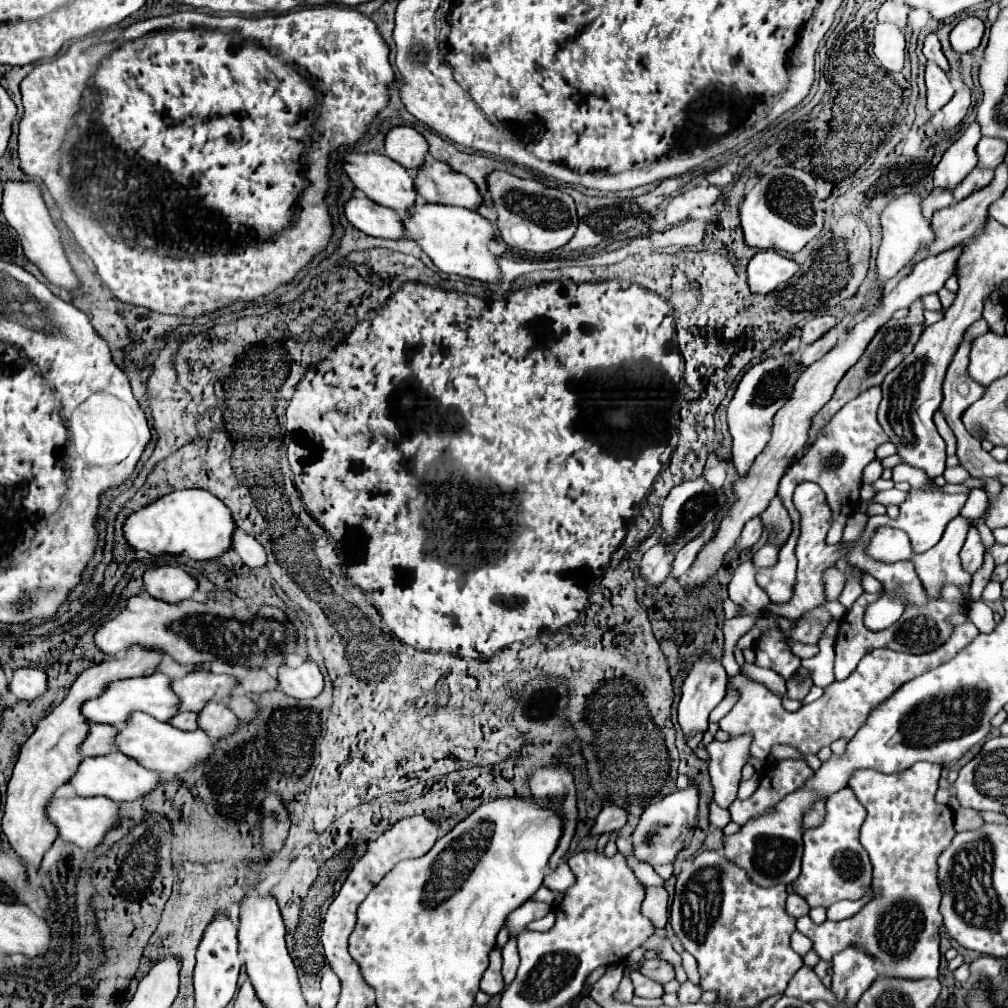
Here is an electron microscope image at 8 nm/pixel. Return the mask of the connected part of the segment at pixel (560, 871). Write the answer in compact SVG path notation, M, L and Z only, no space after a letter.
M562 862L556 870L550 870L544 878L544 886L552 892L564 892L570 888L570 884L574 884L574 874L566 862Z

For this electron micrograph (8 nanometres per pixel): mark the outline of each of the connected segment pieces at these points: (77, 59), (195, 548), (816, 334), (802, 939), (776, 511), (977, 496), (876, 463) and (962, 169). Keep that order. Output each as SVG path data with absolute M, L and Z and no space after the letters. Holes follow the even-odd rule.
M326 6L326 8L306 8L306 10L296 10L296 12L288 12L288 14L280 14L280 16L262 16L262 18L244 18L244 16L228 16L228 17L226 17L226 16L216 16L216 15L210 15L210 14L205 14L205 13L202 13L202 12L200 12L200 11L198 11L198 10L195 10L195 9L194 9L194 10L189 10L189 11L184 11L184 12L174 12L174 13L173 13L173 14L170 14L170 15L169 15L169 16L166 16L166 18L162 18L162 16L160 16L160 18L150 18L150 20L142 20L142 22L136 22L136 24L132 24L132 26L130 26L130 28L126 28L126 29L125 29L125 30L124 30L124 32L123 32L123 33L124 33L124 36L122 36L122 34L116 34L116 32L106 32L106 41L103 41L103 40L100 40L100 36L88 36L88 38L84 38L84 40L80 40L80 42L74 42L74 44L72 44L72 46L70 46L70 48L68 48L68 52L66 52L66 54L62 54L62 56L58 56L58 58L52 58L52 60L50 60L50 62L42 62L42 64L36 64L36 66L34 66L34 70L32 70L32 72L30 72L30 74L28 74L28 76L26 76L26 78L24 78L24 80L22 80L22 82L20 82L20 92L22 92L22 104L24 104L24 116L22 116L22 120L20 120L20 134L18 134L18 156L20 156L20 168L22 168L22 170L24 170L24 172L26 172L26 174L28 174L28 176L34 176L34 178L38 178L38 180L42 180L42 182L44 182L44 184L46 184L46 188L48 188L48 190L50 190L50 194L52 194L52 196L54 196L54 200L56 200L56 204L58 204L58 208L60 208L60 212L62 212L62 220L64 220L64 222L66 222L66 224L68 224L68 226L70 226L70 230L72 230L72 232L74 232L74 236L76 236L76 242L78 242L78 244L80 244L80 246L82 246L82 248L84 248L84 252L86 252L86 254L88 254L88 256L90 256L90 258L92 258L92 262L94 262L94 264L96 264L96 268L98 268L98 274L100 274L100 278L102 278L102 280L104 280L104 284L106 284L106 286L108 286L108 288L110 288L110 290L112 290L112 294L114 294L114 296L116 296L116 298L118 298L118 300L122 300L122 302L130 302L130 304L136 304L136 306L146 306L146 308L150 308L150 310L158 310L158 312L164 312L164 314L180 314L180 316L192 316L192 318L198 318L198 316L202 316L202 314L210 314L210 312L216 312L216 310L220 310L220 308L222 308L222 306L228 306L228 304L230 304L230 302L234 302L234 300L238 300L238 298L242 298L242 300L246 300L246 302L250 302L250 300L256 300L256 298L258 298L258 296L264 296L264 294L268 294L268 292L272 292L272 290L276 290L276 288L278 288L278 286L282 286L282 284L286 284L286 282L290 282L290 280L292 280L292 278L294 278L294 276L296 276L296 272L298 272L298 270L300 270L300 268L304 268L304 266L306 266L306 264L308 264L308 262L310 262L310 260L312 260L312 256L314 256L314 254L318 254L318 252L320 252L320 250L324 250L324 246L326 246L326 244L328 244L328 240L330 240L330 236L332 236L332 222L330 222L330 214L329 214L329 212L328 212L328 209L327 209L327 207L326 207L326 205L325 205L325 201L324 201L324 192L326 192L326 190L328 190L328 176L326 176L326 174L328 174L328 172L326 172L326 164L328 164L328 152L330 152L330 150L332 150L332 148L334 148L334 146L340 146L340 144L352 144L352 142L356 142L356 140L358 140L358 138L360 138L360 136L364 136L364 132L366 132L366 128L368 128L368 124L370 124L370 122L372 122L372 118L374 118L374 116L376 116L376 114L378 114L378 112L380 112L380 110L382 110L382 108L384 108L384 106L386 106L386 104L388 104L388 84L390 84L390 82L392 82L392 80L394 80L394 70L392 70L392 66L390 66L390 62L388 62L388 54L390 54L390 50L388 50L388 46L386 46L386 42L384 42L384 40L382 40L382 36L380 36L380 34L378 34L378 30L376 30L376 24L374 24L374 22L372 22L372 20L370 20L370 18L368 18L368 16L364 16L364 14L362 14L362 12L358 12L358 10L354 10L354 8L342 8L342 6ZM122 40L123 40L123 41L129 41L129 40L134 40L134 42L124 42L124 44L122 44L122 46L120 46L120 48L118 48L118 50L116 50L116 52L112 52L112 49L113 49L113 50L114 50L114 49L115 49L115 48L116 48L116 47L117 47L117 46L118 46L118 44L117 44L117 43L114 43L114 42L122 42ZM292 66L294 66L294 68L296 68L296 70L302 70L302 73L308 73L308 74L309 74L309 76L310 76L310 77L312 77L312 78L314 78L314 80L316 80L316 86L315 86L315 87L318 87L318 89L316 89L316 91L317 91L317 96L318 96L318 99L320 99L320 101L319 101L319 102L318 102L318 116L315 116L315 118L314 118L314 114L316 114L316 104L314 104L314 84L312 84L312 80L308 80L308 78L306 78L306 76L302 76L302 74L298 74L298 72L296 72L296 70L294 70L294 68L292 68ZM91 78L94 78L94 82L96 82L96 88L98 88L98 90L100 90L100 96L102 96L102 106L98 106L98 112L96 112L96 116L98 116L98 120L96 120L96 124L92 124L92 128L90 128L90 122L91 122L91 121L90 121L90 119L89 119L89 116L88 116L88 114L89 114L89 110L91 110L91 109L92 109L92 107L91 107L91 106L92 106L92 105L91 105L91 104L90 104L90 103L88 103L88 104L87 104L87 101L86 101L86 96L87 96L87 95L88 95L88 94L90 94L90 92L91 92L91 90L88 90L88 89L89 89L89 85L88 85L88 82L90 82L90 79L91 79ZM298 194L302 194L302 196L300 196L300 200L299 200L299 203L298 203L298 211L296 211L296 214L294 214L294 202L296 202L296 200L298 200ZM208 210L214 210L214 212L218 212L218 214L220 214L220 216L224 216L224 218L226 218L226 222L228 222L228 224L230 224L230 228L232 228L232 230L236 230L236 232L240 232L240 234L256 234L256 236L258 236L258 238L266 238L266 236L270 236L270 234L276 234L276 232L280 232L280 230L282 230L282 232L280 232L280 233L279 233L279 234L277 234L277 235L275 235L275 237L274 237L274 238L273 238L273 240L270 240L270 242L265 242L265 241L263 241L263 242L261 242L261 241L259 241L259 240L255 240L255 242L254 242L254 241L252 241L252 242L246 242L246 246L238 246L238 250L230 250L230 254L221 254L221 251L220 251L220 250L219 250L219 251L217 251L217 252L211 252L211 253L210 253L210 254L200 254L200 253L195 253L195 254L192 254L192 255L189 255L189 254L188 254L188 253L186 253L186 254L185 254L185 255L184 255L184 258L175 258L175 257L173 257L173 256L168 256L168 255L167 255L167 254L178 254L178 252L196 252L196 232L198 232L198 228L204 228L204 226L208 226Z
M176 490L132 512L124 522L124 538L134 550L144 550L152 556L186 552L184 556L188 558L208 560L230 546L234 528L230 510L208 490Z
M818 316L818 318L812 318L812 320L806 322L804 328L802 328L802 342L804 342L804 344L814 342L814 340L820 338L826 330L830 330L834 324L836 324L836 318L834 318L834 316Z
M794 932L794 934L792 934L792 948L794 948L800 956L804 956L804 954L812 948L812 940L810 940L808 936L804 936L804 934Z
M774 496L770 506L760 516L762 516L762 522L764 522L764 526L768 530L770 528L778 528L776 534L770 534L772 536L772 544L782 544L790 536L790 532L792 532L792 518L790 518L788 510L784 508L780 496Z
M972 488L970 498L968 498L968 502L966 502L966 506L962 508L960 514L970 518L972 524L976 524L980 520L980 516L982 516L984 508L986 508L986 500L988 500L988 496L986 496L984 488Z
M874 459L863 470L862 485L876 482L881 477L883 470L881 461Z
M974 120L966 132L944 152L940 164L934 170L934 188L948 186L950 190L966 178L966 174L978 164L976 144L982 138L980 124Z

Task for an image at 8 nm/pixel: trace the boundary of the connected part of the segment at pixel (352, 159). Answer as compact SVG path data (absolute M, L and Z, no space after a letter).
M352 152L352 154L346 154L346 162L342 164L342 168L348 174L348 178L352 180L352 184L358 190L362 190L370 200L374 200L376 204L382 204L386 208L402 212L416 202L416 190L414 190L414 180L412 180L410 172L384 154L378 154L378 152L356 154L356 152Z

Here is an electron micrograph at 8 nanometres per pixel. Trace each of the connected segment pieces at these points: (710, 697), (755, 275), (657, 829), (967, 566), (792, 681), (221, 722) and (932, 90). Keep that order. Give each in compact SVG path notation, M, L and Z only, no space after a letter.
M702 656L694 664L694 668L690 670L690 674L686 676L686 680L682 684L682 700L678 704L678 722L680 722L680 728L686 736L686 740L690 740L692 736L696 736L708 728L710 712L726 696L726 680L728 680L728 676L718 660L712 660L710 656Z
M762 250L752 256L748 264L748 284L754 294L768 294L776 286L788 282L796 272L798 264L780 256L776 250Z
M688 786L684 790L676 790L664 798L652 800L646 810L642 812L630 840L632 840L632 854L636 860L646 862L650 866L672 864L676 856L686 848L686 840L696 826L698 814L698 790Z
M972 526L969 528L962 552L960 552L960 558L962 558L964 570L968 570L970 574L974 574L982 566L982 560L984 560L984 544L980 540L977 527Z
M796 672L792 678L786 680L786 688L788 688L788 696L790 696L790 698L802 700L802 698L808 694L808 690L812 688L812 680L810 680L808 676L802 678L802 676Z
M210 702L202 712L198 712L198 728L204 730L210 738L222 738L236 730L236 726L238 718L224 704Z
M934 62L926 64L926 88L928 88L928 110L936 112L954 96L954 88L944 70Z

